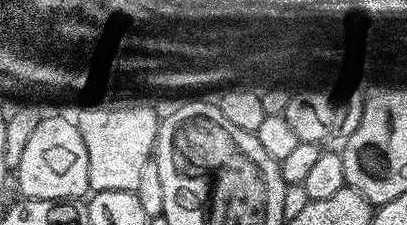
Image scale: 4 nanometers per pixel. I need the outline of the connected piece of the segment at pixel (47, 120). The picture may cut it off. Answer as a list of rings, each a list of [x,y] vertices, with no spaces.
[[[42,116],[39,127],[35,127],[27,148],[23,150],[23,159],[19,159],[16,176],[17,185],[21,188],[20,196],[25,199],[68,201],[84,198],[90,192],[87,143],[83,143],[76,120]]]

